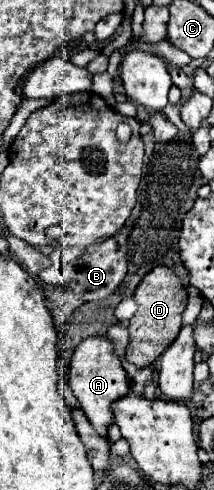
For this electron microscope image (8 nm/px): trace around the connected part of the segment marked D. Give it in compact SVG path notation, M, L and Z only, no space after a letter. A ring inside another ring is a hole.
M156 266L150 270L142 282L138 284L134 298L138 302L138 312L130 318L128 332L130 332L130 344L126 348L126 360L136 364L138 368L144 368L152 364L170 344L176 340L180 328L182 328L182 312L186 308L186 290L182 286L182 280L174 274L168 266Z

